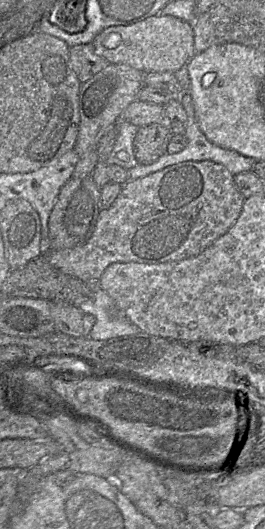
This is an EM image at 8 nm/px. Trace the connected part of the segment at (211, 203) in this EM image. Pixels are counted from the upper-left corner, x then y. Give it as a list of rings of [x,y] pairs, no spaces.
[[[210,160],[177,163],[144,177],[127,180],[113,204],[100,211],[94,232],[86,243],[59,250],[46,246],[43,255],[54,268],[84,281],[98,281],[112,263],[180,261],[197,256],[225,234],[240,216],[244,200],[235,186],[234,176],[223,165]]]

